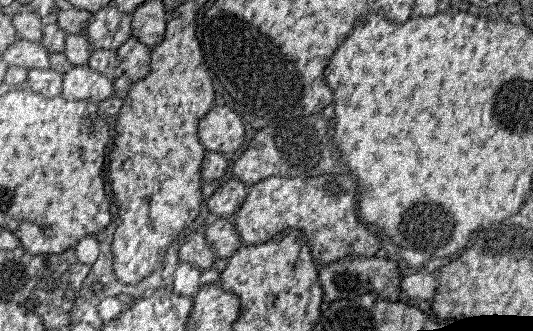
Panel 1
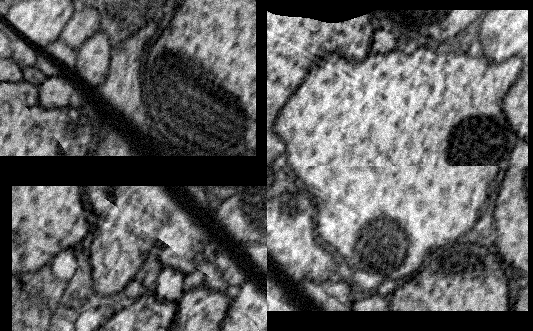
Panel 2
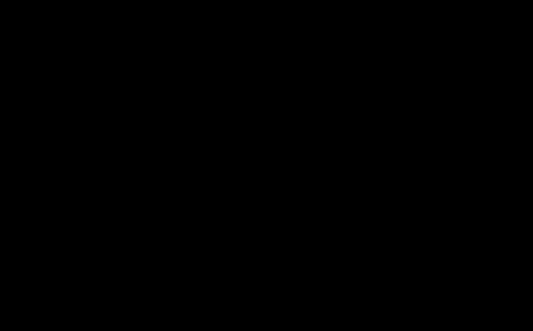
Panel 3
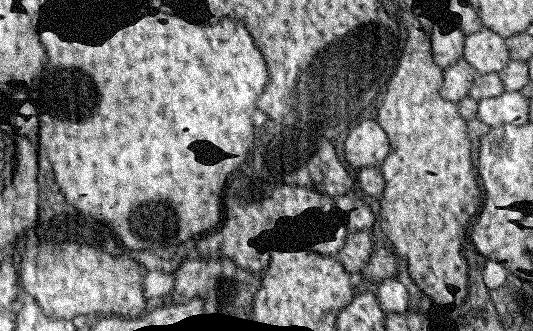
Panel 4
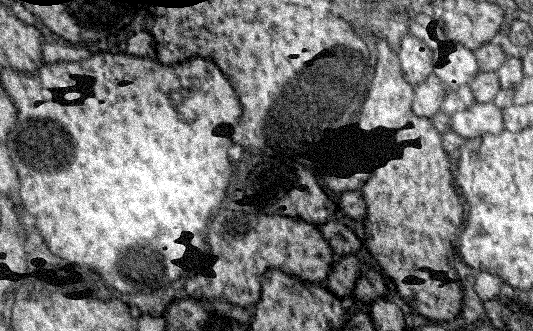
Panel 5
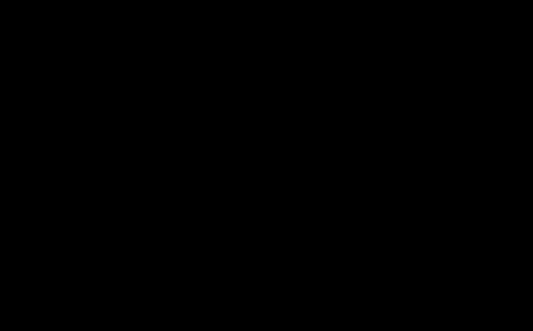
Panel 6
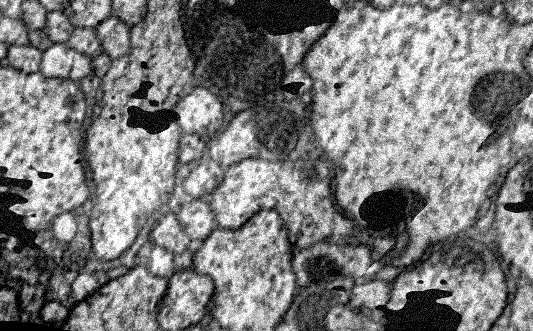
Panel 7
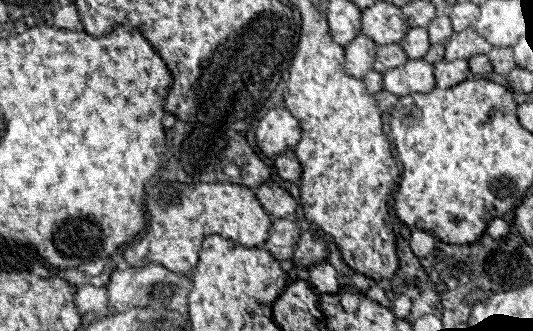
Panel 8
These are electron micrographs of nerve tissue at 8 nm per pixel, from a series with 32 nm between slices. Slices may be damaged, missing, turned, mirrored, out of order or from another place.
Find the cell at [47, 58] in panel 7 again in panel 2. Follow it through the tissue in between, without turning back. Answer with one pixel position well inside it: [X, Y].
[59, 92]

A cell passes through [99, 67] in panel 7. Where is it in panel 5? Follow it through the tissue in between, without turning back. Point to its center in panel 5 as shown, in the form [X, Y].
[441, 123]

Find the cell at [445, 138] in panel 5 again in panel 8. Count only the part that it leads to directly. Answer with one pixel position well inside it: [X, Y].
[385, 101]

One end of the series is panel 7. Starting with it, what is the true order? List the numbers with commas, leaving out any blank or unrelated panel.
7, 2, 1, 8, 4, 5

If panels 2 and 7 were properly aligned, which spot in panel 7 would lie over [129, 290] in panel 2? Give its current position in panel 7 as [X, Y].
[124, 261]

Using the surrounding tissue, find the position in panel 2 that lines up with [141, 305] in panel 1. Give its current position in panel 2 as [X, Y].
[121, 317]

